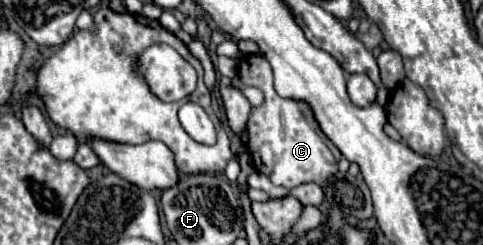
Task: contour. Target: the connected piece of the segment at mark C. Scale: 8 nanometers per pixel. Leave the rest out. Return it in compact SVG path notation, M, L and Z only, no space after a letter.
M260 54L244 56L238 66L238 76L244 84L256 86L264 92L264 102L258 108L252 108L248 120L250 142L246 146L254 170L266 174L276 186L294 188L306 182L324 184L336 172L336 158L316 132L310 106L302 100L290 100L276 94L272 84L272 68Z

